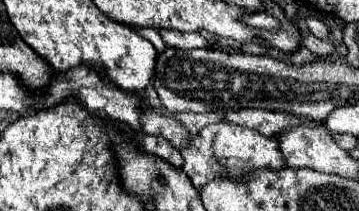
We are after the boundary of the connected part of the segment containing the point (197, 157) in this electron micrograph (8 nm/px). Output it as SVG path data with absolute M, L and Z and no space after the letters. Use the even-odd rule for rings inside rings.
M217 122L205 126L193 140L189 142L189 150L181 152L185 158L183 172L189 176L195 188L201 188L215 176L243 176L249 174L251 170L259 168L271 168L271 170L281 170L285 168L285 158L279 150L279 140L277 138L267 138L263 134L255 134L255 130L231 122Z

